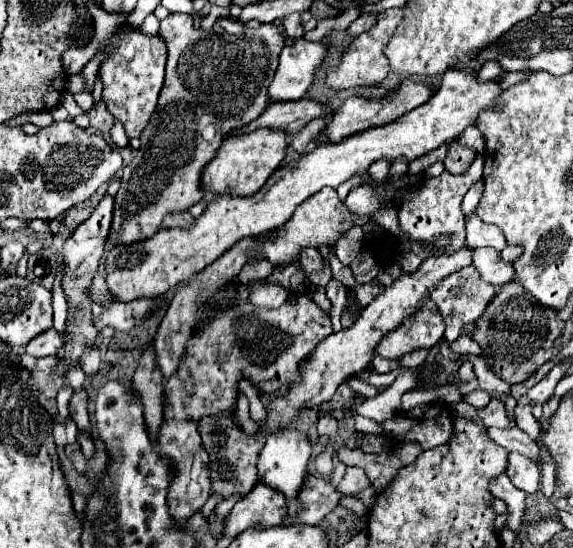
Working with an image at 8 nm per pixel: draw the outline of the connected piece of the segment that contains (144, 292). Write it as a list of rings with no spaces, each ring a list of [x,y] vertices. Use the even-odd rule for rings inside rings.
[[[448,71],[442,75],[442,81],[436,89],[436,93],[432,95],[432,99],[428,99],[422,107],[418,107],[416,111],[410,111],[408,115],[404,115],[404,119],[398,119],[396,123],[390,123],[388,127],[374,127],[368,131],[362,131],[360,135],[352,135],[350,139],[344,139],[344,143],[338,145],[320,145],[314,151],[302,155],[298,161],[280,167],[272,173],[272,177],[266,181],[266,185],[250,195],[250,197],[214,197],[204,215],[200,219],[194,221],[192,229],[184,231],[184,229],[160,229],[154,237],[140,241],[136,245],[118,245],[112,251],[108,251],[106,255],[106,289],[108,295],[114,301],[132,301],[132,299],[140,299],[140,297],[158,297],[170,289],[174,289],[178,283],[192,279],[194,275],[198,275],[204,267],[208,267],[210,263],[214,263],[226,249],[230,249],[236,241],[240,241],[242,237],[254,237],[272,229],[282,227],[294,213],[294,209],[306,201],[308,197],[312,197],[316,191],[320,191],[322,187],[338,187],[340,183],[344,183],[346,179],[350,179],[352,175],[356,175],[358,171],[366,171],[370,167],[370,163],[378,161],[380,157],[388,157],[388,159],[396,159],[400,155],[404,155],[408,161],[418,159],[426,153],[430,153],[432,149],[438,149],[444,143],[452,143],[456,141],[466,127],[474,125],[478,119],[480,111],[488,111],[488,109],[498,109],[496,101],[500,97],[504,89],[500,87],[500,79],[492,79],[492,81],[480,81],[478,73],[466,73],[466,71]]]

